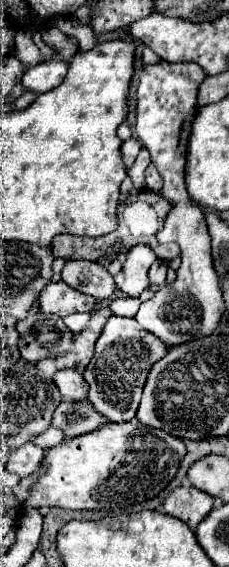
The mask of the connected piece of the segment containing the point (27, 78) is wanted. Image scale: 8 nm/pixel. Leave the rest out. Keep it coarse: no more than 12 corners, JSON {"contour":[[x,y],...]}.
{"contour":[[51,59],[31,67],[21,85],[47,93],[65,79],[67,63]]}

